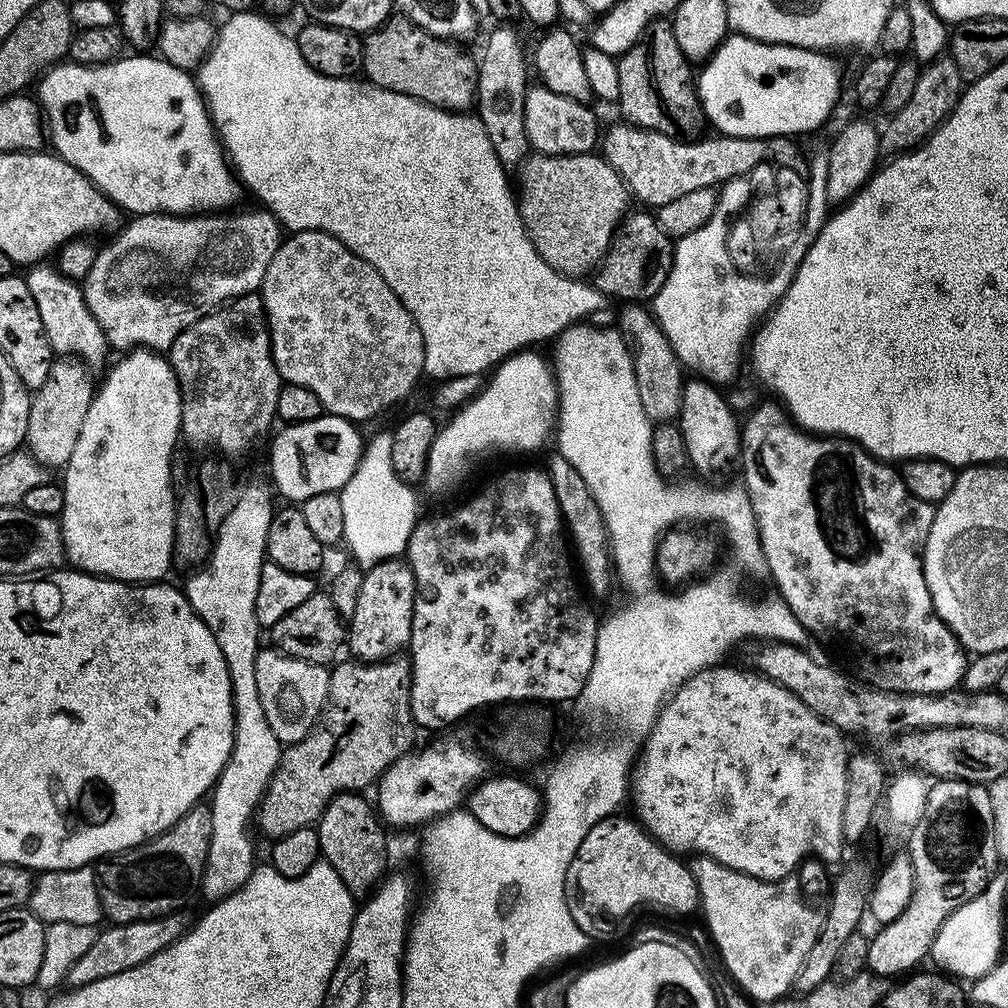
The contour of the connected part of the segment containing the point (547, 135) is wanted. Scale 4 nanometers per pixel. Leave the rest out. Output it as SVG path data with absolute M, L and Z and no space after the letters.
M541 84L531 85L524 93L523 121L526 122L526 134L529 147L535 152L551 156L576 155L592 152L600 138L593 112L583 101L563 98L554 94Z

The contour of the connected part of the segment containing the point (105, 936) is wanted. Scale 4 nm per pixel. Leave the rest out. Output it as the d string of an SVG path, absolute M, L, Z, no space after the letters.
M173 914L154 920L112 924L105 932L97 931L90 950L86 950L86 954L82 954L82 958L70 966L67 983L72 988L81 988L90 982L98 982L98 978L110 978L110 974L122 974L122 970L134 970L134 966L142 966L142 962L154 958L154 954L166 950L166 946L184 935L186 923L182 917L183 915Z

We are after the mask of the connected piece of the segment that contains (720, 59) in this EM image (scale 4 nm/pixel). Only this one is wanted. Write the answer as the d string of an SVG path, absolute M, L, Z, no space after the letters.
M732 34L708 57L696 88L703 112L717 133L725 136L790 136L812 132L828 120L840 100L840 64L835 55L795 48L789 44L761 44L748 36Z

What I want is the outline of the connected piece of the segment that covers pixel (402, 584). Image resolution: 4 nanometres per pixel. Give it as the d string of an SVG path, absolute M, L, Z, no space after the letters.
M407 559L382 561L364 572L358 607L346 624L346 648L361 662L386 660L403 653L412 642L412 619L416 583Z

